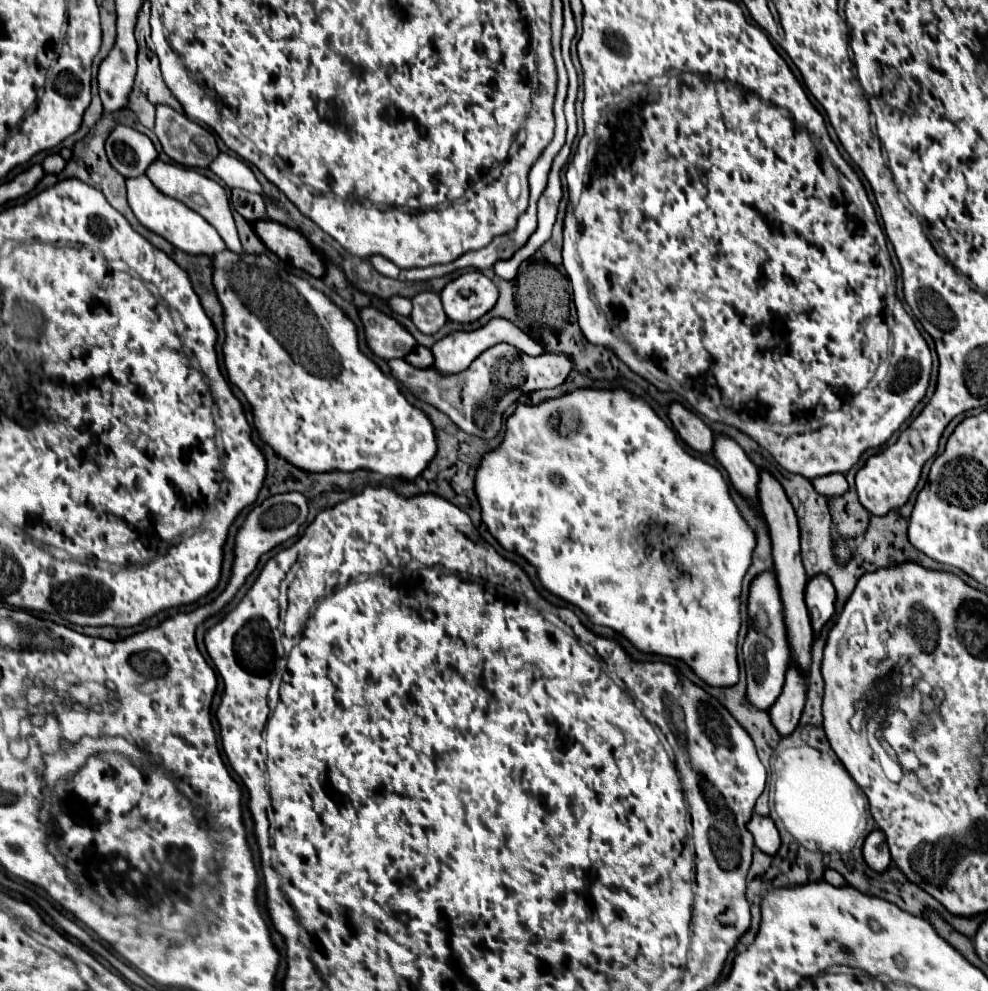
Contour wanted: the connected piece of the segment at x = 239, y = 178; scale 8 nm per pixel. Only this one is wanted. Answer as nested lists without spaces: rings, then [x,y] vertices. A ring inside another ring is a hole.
[[[220,153],[210,169],[230,187],[240,187],[240,189],[246,189],[246,191],[252,191],[252,193],[258,193],[258,195],[264,195],[262,191],[262,185],[258,183],[256,175],[252,173],[252,169],[238,157],[234,155],[226,155],[226,153]]]

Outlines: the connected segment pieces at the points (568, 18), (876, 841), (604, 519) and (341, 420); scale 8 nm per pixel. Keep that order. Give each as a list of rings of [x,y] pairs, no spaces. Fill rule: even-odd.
[[[566,7],[564,11],[564,25],[562,25],[562,57],[564,57],[564,63],[572,63],[570,61],[570,41],[574,37],[574,17],[572,17],[572,11]]]
[[[874,829],[866,841],[864,841],[864,859],[866,863],[874,869],[874,871],[884,871],[890,867],[890,851],[888,851],[888,843],[884,839],[884,833],[880,829]]]
[[[576,389],[574,393],[548,399],[540,405],[518,405],[514,415],[510,415],[506,421],[506,437],[502,445],[492,453],[484,455],[480,463],[480,469],[476,473],[476,495],[488,531],[506,551],[516,551],[518,555],[524,555],[526,561],[538,569],[538,577],[550,593],[580,607],[596,625],[610,627],[616,633],[624,635],[636,649],[644,653],[658,653],[686,661],[696,671],[696,675],[702,677],[708,685],[730,687],[738,681],[736,639],[740,631],[740,585],[746,569],[750,567],[756,537],[754,531],[740,517],[728,493],[728,485],[722,473],[716,467],[704,463],[702,459],[696,459],[690,453],[686,453],[678,443],[674,431],[666,427],[666,423],[652,411],[652,407],[646,401],[632,397],[624,389],[614,389],[614,391]],[[650,523],[660,523],[666,529],[666,533],[660,535],[658,540],[666,553],[678,557],[678,563],[674,561],[666,563],[662,557],[664,553],[652,549],[648,541],[643,539]]]
[[[230,249],[218,253],[220,259],[224,259],[224,263],[220,263],[220,267],[224,267],[224,275],[214,275],[214,287],[218,293],[218,299],[224,307],[224,323],[226,323],[226,343],[224,343],[224,357],[226,357],[226,371],[228,371],[228,379],[240,387],[240,391],[246,395],[248,403],[252,405],[252,413],[254,413],[254,423],[260,431],[260,437],[264,443],[268,443],[278,455],[282,455],[288,463],[292,463],[294,467],[300,467],[304,471],[312,471],[312,473],[322,473],[322,471],[356,471],[356,469],[370,469],[376,473],[382,473],[386,477],[404,477],[404,479],[414,479],[416,475],[420,475],[426,465],[430,463],[430,459],[436,453],[436,441],[434,441],[434,427],[430,423],[430,419],[418,411],[416,407],[412,407],[406,397],[400,393],[396,381],[392,381],[390,377],[386,377],[378,365],[368,359],[360,349],[358,349],[358,339],[356,339],[356,325],[320,291],[314,291],[312,285],[296,275],[286,273],[282,267],[278,267],[276,263],[272,263],[266,255],[256,257],[256,255],[236,255]]]

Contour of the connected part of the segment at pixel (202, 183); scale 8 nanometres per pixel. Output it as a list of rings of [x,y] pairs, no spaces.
[[[156,159],[148,167],[146,175],[148,175],[148,179],[154,183],[154,187],[158,191],[162,191],[164,195],[168,195],[168,197],[184,203],[186,207],[198,211],[220,233],[224,243],[228,247],[232,247],[232,251],[244,251],[240,247],[240,239],[238,239],[234,217],[232,217],[232,211],[230,211],[230,205],[228,205],[228,197],[226,197],[224,189],[216,181],[204,177],[202,173],[198,173],[194,169],[188,169],[188,167],[182,167],[182,165],[176,165],[176,163],[166,163],[166,161],[160,161],[160,159]]]

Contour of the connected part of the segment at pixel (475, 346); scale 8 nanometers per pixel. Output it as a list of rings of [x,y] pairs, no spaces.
[[[492,319],[488,321],[488,325],[474,329],[474,331],[456,331],[452,335],[446,335],[444,339],[436,341],[432,347],[432,355],[434,355],[434,369],[444,373],[444,375],[452,375],[452,373],[460,373],[464,369],[470,367],[470,363],[482,355],[488,347],[494,347],[498,343],[508,343],[518,347],[522,353],[526,355],[540,355],[542,353],[542,345],[538,341],[534,341],[532,337],[528,337],[524,331],[520,331],[514,323],[506,321],[506,319]]]

